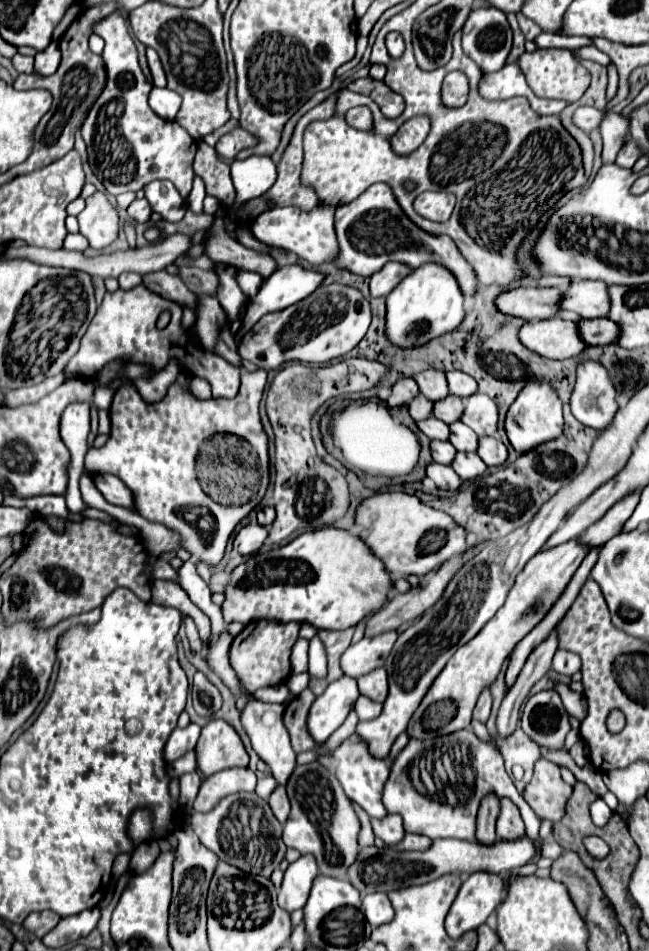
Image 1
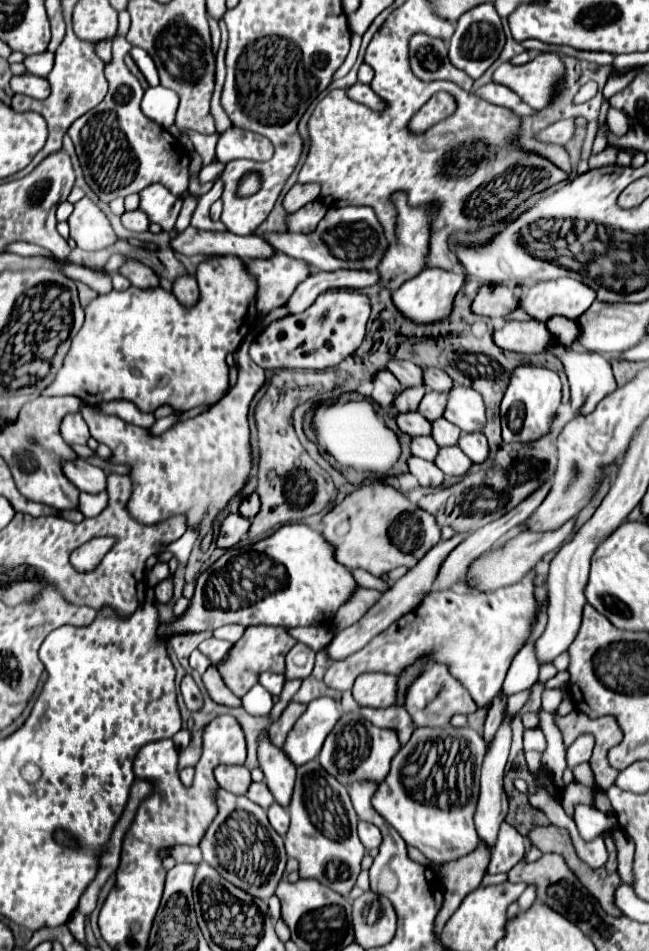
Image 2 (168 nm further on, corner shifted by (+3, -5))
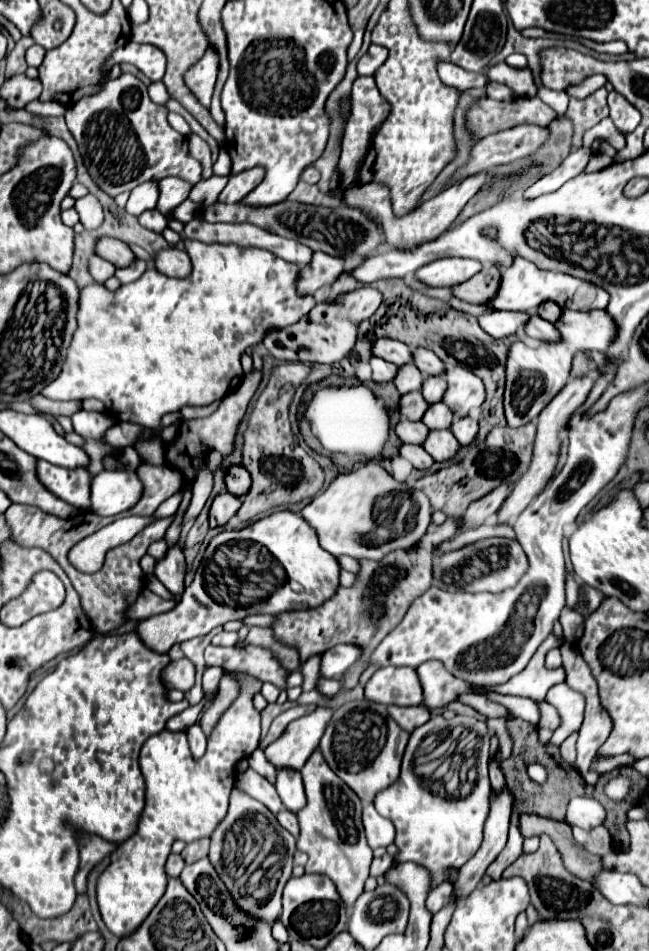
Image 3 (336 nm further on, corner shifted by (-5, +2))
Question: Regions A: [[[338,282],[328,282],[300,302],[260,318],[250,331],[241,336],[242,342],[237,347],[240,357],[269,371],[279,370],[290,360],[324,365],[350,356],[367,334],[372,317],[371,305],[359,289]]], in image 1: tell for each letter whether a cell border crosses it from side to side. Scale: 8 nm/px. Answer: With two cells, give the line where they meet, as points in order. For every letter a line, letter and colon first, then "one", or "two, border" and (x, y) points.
A: one

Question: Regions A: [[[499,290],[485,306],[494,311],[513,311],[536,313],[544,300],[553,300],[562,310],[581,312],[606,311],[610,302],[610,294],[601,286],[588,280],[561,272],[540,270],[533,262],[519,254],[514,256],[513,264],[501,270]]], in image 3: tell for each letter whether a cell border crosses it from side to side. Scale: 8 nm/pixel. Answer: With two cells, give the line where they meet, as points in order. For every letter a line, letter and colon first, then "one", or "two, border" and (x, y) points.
A: one

